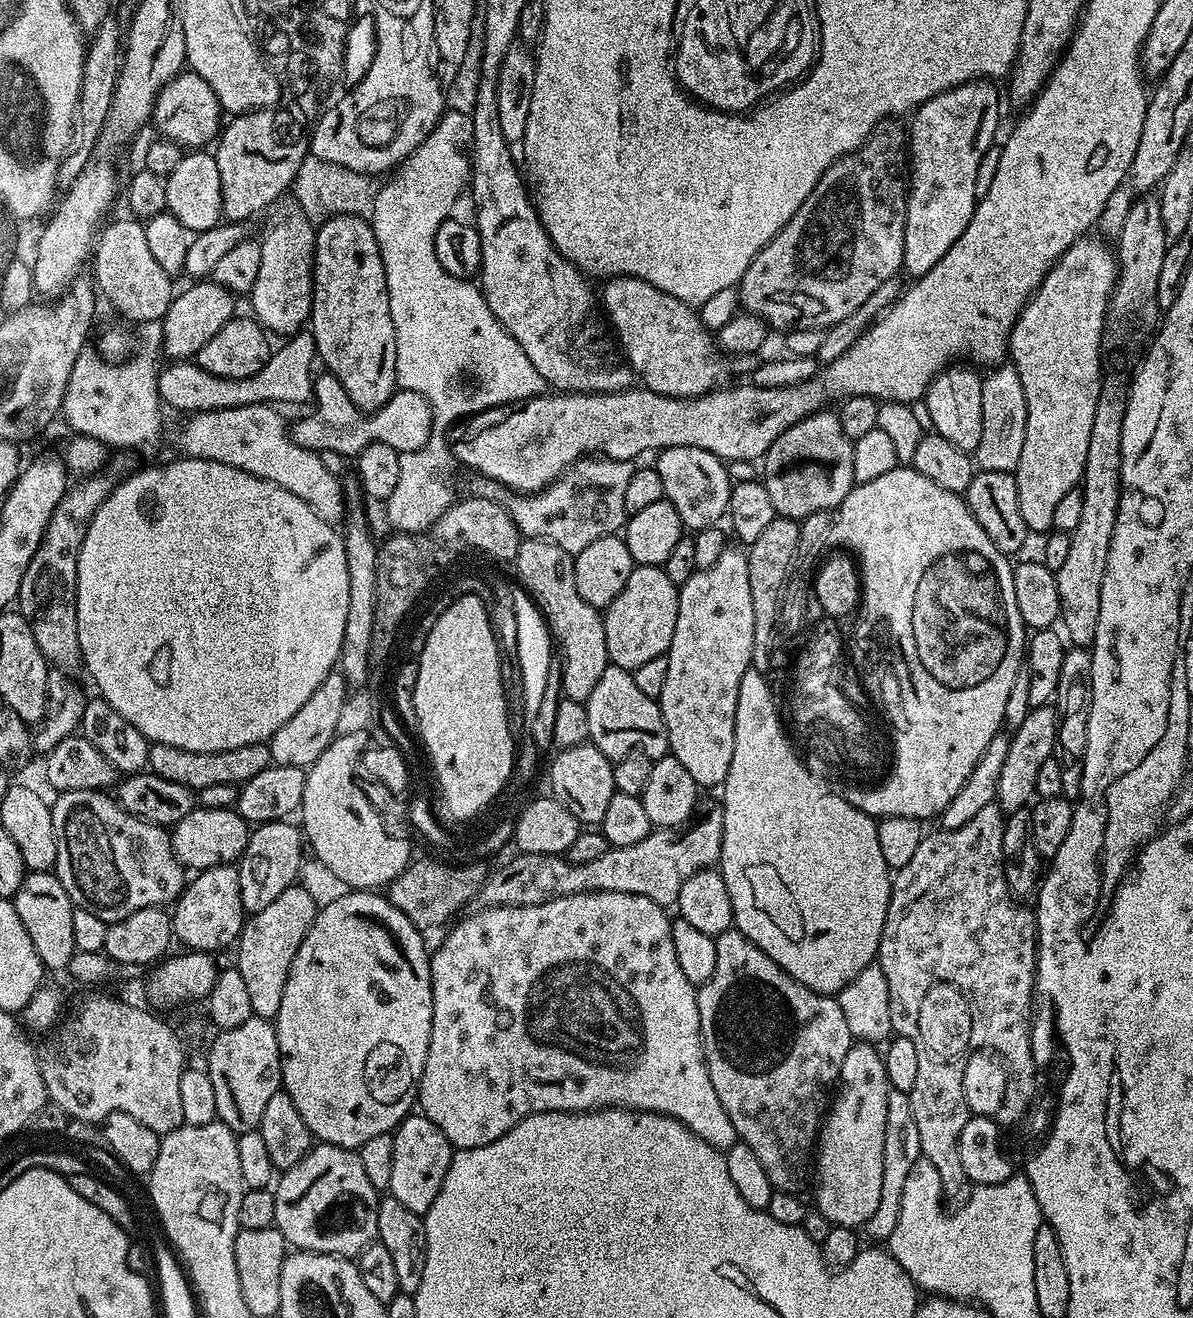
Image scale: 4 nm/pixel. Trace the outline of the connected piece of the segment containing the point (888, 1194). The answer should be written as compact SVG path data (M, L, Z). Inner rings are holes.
M889 1089L887 1096L885 1141L882 1154L882 1191L878 1208L873 1217L869 1218L864 1231L874 1242L884 1242L894 1232L901 1210L902 1189L906 1184L906 1177L914 1162L922 1158L921 1142L919 1141L918 1124L914 1119L911 1095L896 1089Z

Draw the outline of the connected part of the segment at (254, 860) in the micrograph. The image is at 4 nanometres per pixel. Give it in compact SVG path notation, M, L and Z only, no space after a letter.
M275 820L265 824L257 824L249 831L246 850L240 855L238 861L238 890L242 894L242 906L245 913L251 914L258 910L266 910L282 890L293 887L300 876L300 863L306 856L306 841L302 835L301 829L295 823L288 820Z

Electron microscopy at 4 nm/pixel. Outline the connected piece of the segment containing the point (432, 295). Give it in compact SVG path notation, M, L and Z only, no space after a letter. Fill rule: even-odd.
M445 111L426 142L422 142L418 150L404 159L404 173L401 176L393 175L393 180L385 188L381 187L376 199L372 201L370 223L378 242L378 250L382 254L390 298L390 318L394 318L396 382L400 388L422 394L422 398L426 398L432 407L433 433L429 438L432 441L432 452L428 452L428 456L416 456L416 464L420 464L420 460L424 460L424 464L444 464L445 433L461 418L482 412L485 408L521 403L543 393L546 388L544 379L540 377L538 370L534 370L530 358L526 358L526 350L522 350L522 346L514 342L514 334L510 334L500 325L498 318L494 318L483 291L472 280L460 280L442 270L442 262L438 262L438 254L434 250L438 226L442 226L442 222L453 215L452 207L455 206L456 199L463 192L465 195L469 187L473 138L474 122L467 111ZM467 368L472 368L476 375L476 388L469 392L466 385L460 384L460 372Z

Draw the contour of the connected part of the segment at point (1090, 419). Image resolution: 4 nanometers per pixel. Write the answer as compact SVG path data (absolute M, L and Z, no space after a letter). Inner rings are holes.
M1085 234L1079 236L1072 245L1066 249L1058 258L1055 266L1046 274L1046 278L1038 286L1036 293L1028 299L1024 309L1021 310L1016 324L1012 328L1012 333L1008 339L1008 350L1010 353L1010 363L1017 368L1021 378L1022 391L1026 400L1026 430L1023 439L1021 458L1014 471L1016 485L1018 486L1018 510L1022 510L1022 522L1026 522L1029 533L1044 534L1052 528L1054 522L1054 510L1058 507L1066 494L1070 494L1072 489L1081 483L1086 466L1086 450L1090 450L1090 429L1094 426L1094 410L1098 406L1098 394L1100 393L1100 383L1104 381L1102 371L1102 349L1104 347L1104 330L1108 318L1108 301L1116 285L1116 274L1118 271L1118 257L1111 247L1103 244L1105 241L1099 235Z

